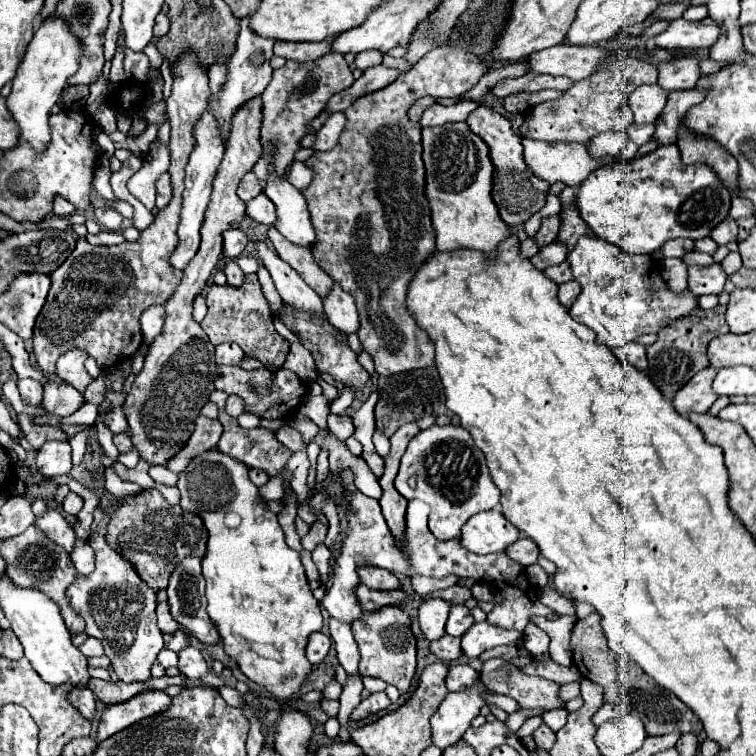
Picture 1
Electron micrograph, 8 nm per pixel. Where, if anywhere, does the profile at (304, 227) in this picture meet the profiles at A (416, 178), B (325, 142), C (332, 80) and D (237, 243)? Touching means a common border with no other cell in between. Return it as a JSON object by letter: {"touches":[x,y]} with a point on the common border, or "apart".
{"A":{"touches":[310,217]},"B":"apart","C":{"touches":[275,174]},"D":"apart"}

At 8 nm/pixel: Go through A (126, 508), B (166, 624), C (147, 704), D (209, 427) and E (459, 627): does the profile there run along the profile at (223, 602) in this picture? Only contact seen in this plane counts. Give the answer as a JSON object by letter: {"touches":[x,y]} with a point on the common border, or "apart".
{"A":{"touches":[203,523]},"B":"apart","C":"apart","D":{"touches":[196,456]},"E":"apart"}

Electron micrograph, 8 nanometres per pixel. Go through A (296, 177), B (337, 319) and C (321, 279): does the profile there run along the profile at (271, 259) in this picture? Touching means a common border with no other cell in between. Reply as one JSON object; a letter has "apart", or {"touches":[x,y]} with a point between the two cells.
{"A":"apart","B":{"touches":[322,306]},"C":{"touches":[297,273]}}

